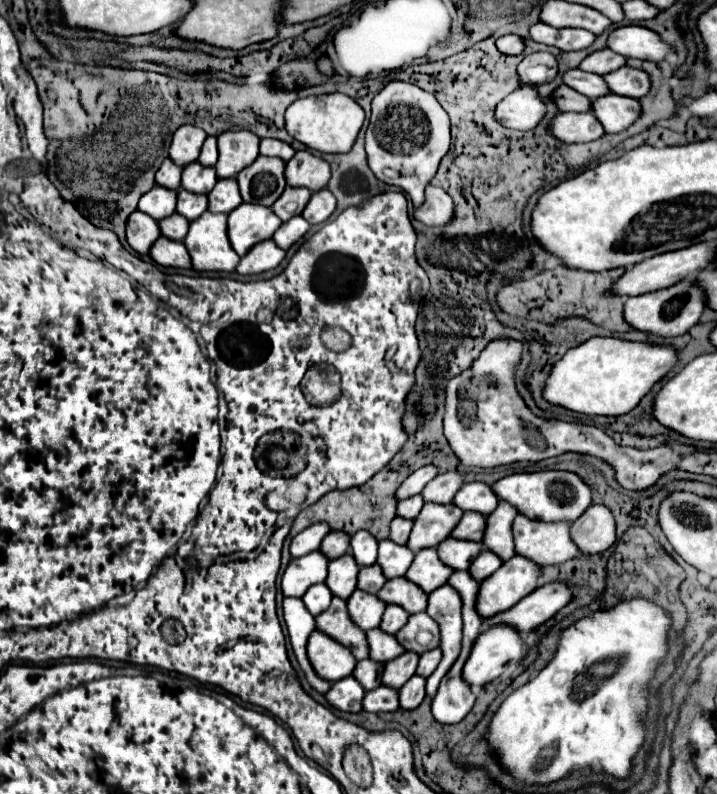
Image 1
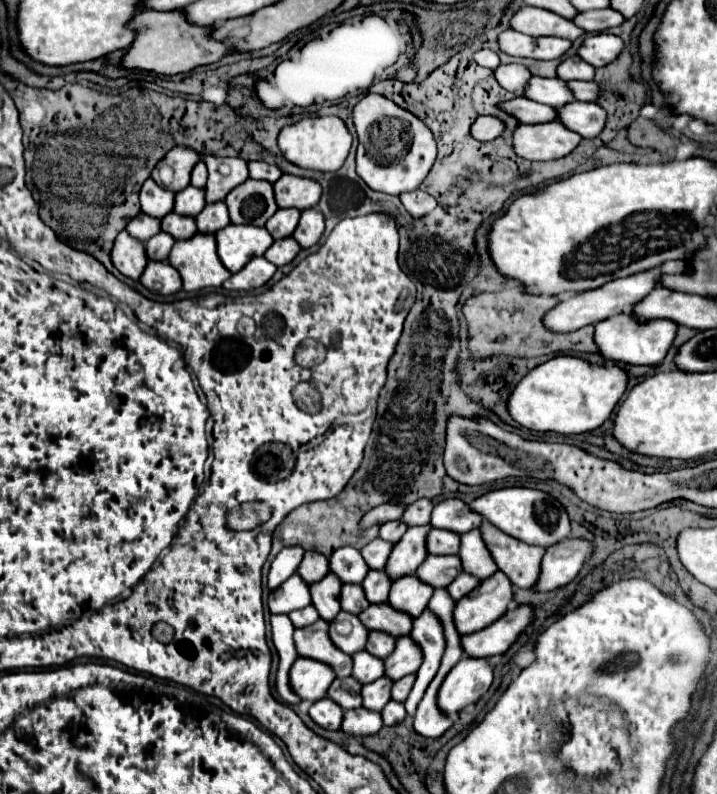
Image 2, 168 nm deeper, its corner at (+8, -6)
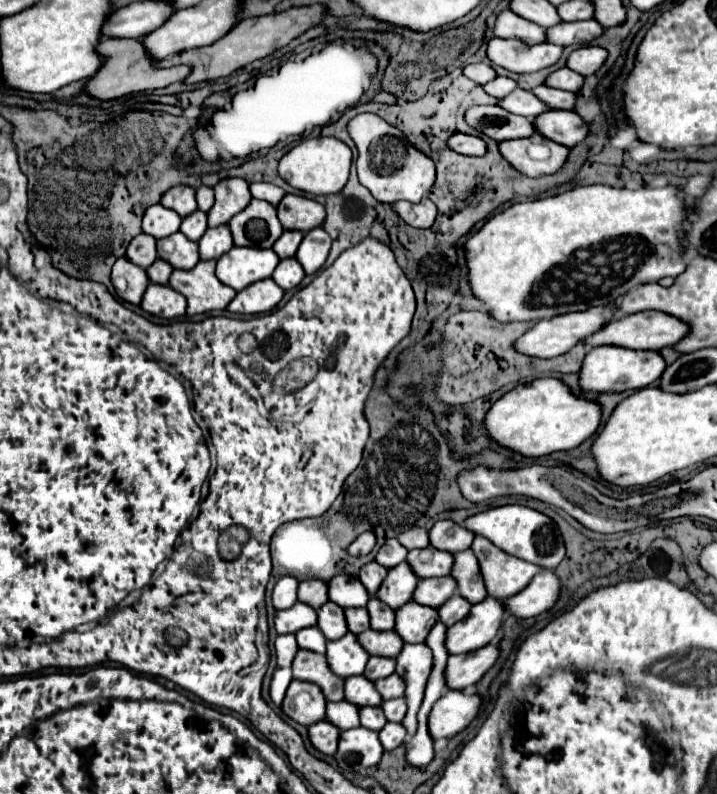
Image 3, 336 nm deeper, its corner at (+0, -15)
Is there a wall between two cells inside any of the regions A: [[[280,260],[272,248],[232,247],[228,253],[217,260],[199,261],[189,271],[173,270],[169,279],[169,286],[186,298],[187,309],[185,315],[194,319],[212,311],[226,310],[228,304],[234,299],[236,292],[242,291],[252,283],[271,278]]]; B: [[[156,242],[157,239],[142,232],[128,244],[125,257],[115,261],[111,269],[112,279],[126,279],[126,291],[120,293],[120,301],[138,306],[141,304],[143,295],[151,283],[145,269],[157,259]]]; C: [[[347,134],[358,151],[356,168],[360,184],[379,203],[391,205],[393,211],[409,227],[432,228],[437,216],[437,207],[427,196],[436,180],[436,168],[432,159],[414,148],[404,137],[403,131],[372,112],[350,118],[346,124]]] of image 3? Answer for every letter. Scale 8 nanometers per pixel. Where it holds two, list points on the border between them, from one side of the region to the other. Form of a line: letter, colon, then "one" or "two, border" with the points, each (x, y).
A: two, border (217, 260), (214, 267), (215, 276), (236, 291)
B: two, border (125, 255), (129, 262), (140, 266), (144, 270)
C: two, border (426, 196), (418, 202), (414, 203), (403, 199), (397, 200), (391, 205)

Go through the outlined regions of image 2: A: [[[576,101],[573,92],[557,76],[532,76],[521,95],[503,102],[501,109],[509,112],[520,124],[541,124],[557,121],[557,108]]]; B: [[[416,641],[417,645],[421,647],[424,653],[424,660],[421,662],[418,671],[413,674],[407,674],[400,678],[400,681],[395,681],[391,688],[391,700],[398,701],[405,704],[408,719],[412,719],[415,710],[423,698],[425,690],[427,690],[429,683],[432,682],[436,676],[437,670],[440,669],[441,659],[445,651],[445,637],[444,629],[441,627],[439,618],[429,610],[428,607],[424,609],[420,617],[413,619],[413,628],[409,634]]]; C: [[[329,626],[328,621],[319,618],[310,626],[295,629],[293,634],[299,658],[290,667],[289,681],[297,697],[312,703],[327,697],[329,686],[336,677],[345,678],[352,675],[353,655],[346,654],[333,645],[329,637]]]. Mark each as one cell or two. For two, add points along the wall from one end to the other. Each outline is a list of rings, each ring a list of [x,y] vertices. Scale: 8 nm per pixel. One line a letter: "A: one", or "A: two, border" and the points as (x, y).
A: two, border (521, 95), (544, 104), (552, 105), (556, 109)
B: two, border (415, 673), (415, 679), (404, 702)
C: two, border (299, 657), (311, 657), (314, 660), (323, 661), (337, 676)

